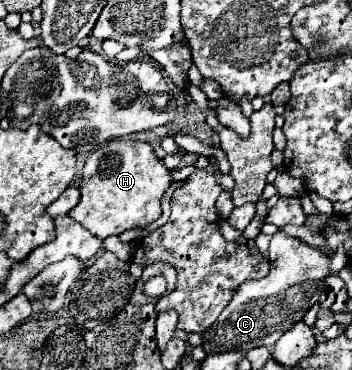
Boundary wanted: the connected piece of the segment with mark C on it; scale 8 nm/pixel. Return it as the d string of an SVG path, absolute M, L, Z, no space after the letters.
M276 232L270 242L270 262L272 270L258 280L248 280L240 285L230 306L214 322L212 330L206 330L202 348L208 354L216 352L248 352L256 346L272 346L276 340L288 332L304 314L318 302L324 292L324 280L332 274L330 256L314 246L308 246L300 238L288 236L286 232Z

